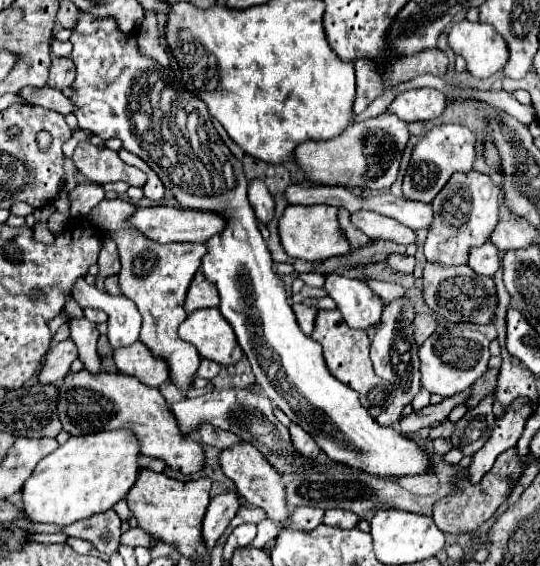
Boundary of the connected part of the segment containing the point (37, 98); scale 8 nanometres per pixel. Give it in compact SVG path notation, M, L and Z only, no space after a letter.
M25 87L25 89L21 89L19 95L25 97L31 105L41 105L41 107L53 109L53 111L57 111L61 115L73 113L73 101L69 101L69 97L65 97L57 89L51 89L51 87L43 87L43 89Z

